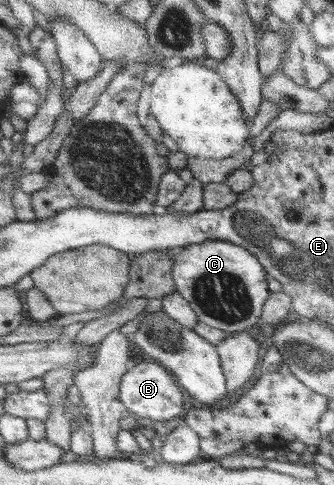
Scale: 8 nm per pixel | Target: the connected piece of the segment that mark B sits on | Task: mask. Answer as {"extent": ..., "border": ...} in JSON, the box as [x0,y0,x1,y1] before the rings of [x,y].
{"extent":[119,359,184,427],"border":[[[138,359],[122,376],[119,387],[120,401],[138,420],[159,427],[172,425],[179,421],[184,407],[184,397],[176,385],[174,377],[162,365],[154,360]]]}

